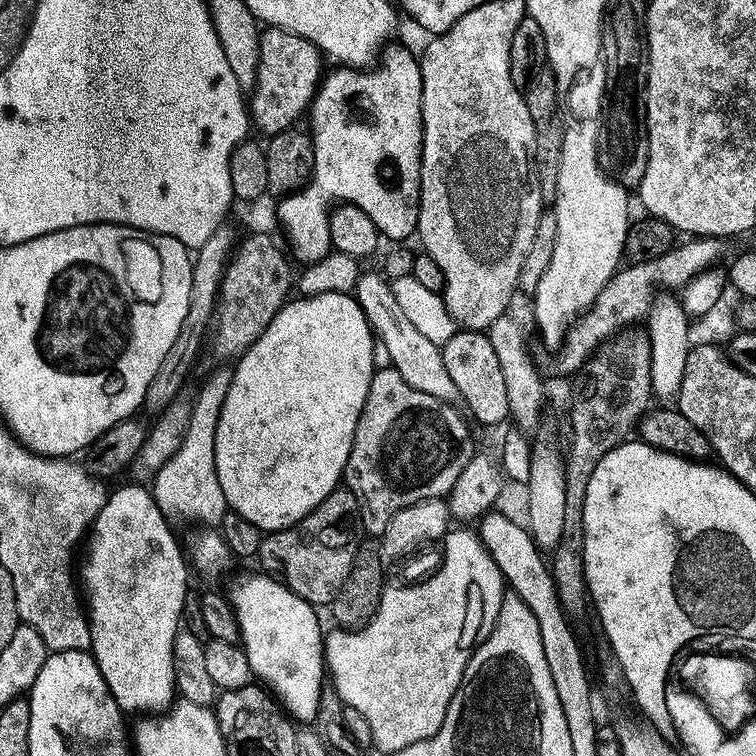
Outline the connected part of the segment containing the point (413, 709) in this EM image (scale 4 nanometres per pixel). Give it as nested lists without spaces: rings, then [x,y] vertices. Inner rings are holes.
[[[453,527],[448,535],[444,537],[442,541],[444,561],[441,562],[440,569],[429,580],[424,580],[421,584],[412,584],[409,588],[385,587],[378,610],[372,615],[372,621],[367,626],[355,630],[336,626],[333,627],[333,632],[329,631],[324,637],[324,663],[330,673],[331,687],[335,688],[339,696],[342,697],[345,705],[358,710],[362,717],[366,718],[370,724],[373,745],[377,749],[380,747],[382,751],[388,752],[388,754],[394,754],[414,742],[422,742],[428,740],[434,734],[438,734],[438,726],[442,726],[442,722],[446,718],[446,710],[458,690],[462,674],[470,662],[472,653],[476,650],[478,641],[484,641],[491,634],[494,630],[494,622],[498,618],[498,610],[502,610],[502,602],[506,595],[504,575],[498,570],[494,558],[490,558],[490,554],[484,548],[479,535],[475,531],[467,532],[464,528],[467,527]]]

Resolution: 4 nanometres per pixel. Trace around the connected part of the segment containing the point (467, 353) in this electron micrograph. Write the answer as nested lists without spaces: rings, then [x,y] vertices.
[[[461,329],[441,345],[443,361],[446,370],[449,371],[450,378],[454,381],[454,386],[458,387],[459,397],[466,400],[465,409],[482,424],[494,426],[509,419],[511,412],[506,397],[506,380],[503,377],[502,368],[498,363],[498,356],[494,353],[494,348],[490,344],[488,336],[480,330]]]

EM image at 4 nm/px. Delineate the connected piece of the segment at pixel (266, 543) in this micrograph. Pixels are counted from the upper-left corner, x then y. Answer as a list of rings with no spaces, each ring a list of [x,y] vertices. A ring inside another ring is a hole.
[[[337,486],[322,503],[310,510],[310,514],[306,514],[306,518],[294,526],[259,538],[256,556],[267,575],[273,576],[294,590],[298,598],[314,606],[331,605],[338,590],[342,590],[342,582],[346,582],[346,574],[350,574],[356,545],[362,540],[358,502],[354,502],[354,494],[350,494],[348,488]]]

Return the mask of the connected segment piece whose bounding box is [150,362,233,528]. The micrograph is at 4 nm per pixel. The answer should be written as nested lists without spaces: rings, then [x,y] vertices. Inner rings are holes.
[[[229,363],[217,365],[203,382],[197,396],[194,396],[190,422],[180,441],[178,450],[156,473],[153,473],[153,484],[150,491],[155,504],[164,515],[180,516],[204,523],[204,526],[215,527],[228,512],[228,503],[219,485],[217,464],[214,462],[214,434],[217,430],[218,416],[226,393],[233,380],[233,367]]]

